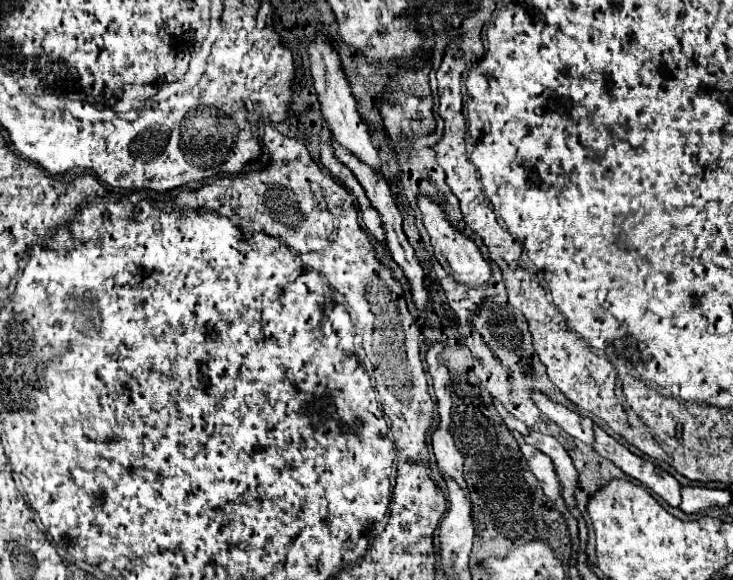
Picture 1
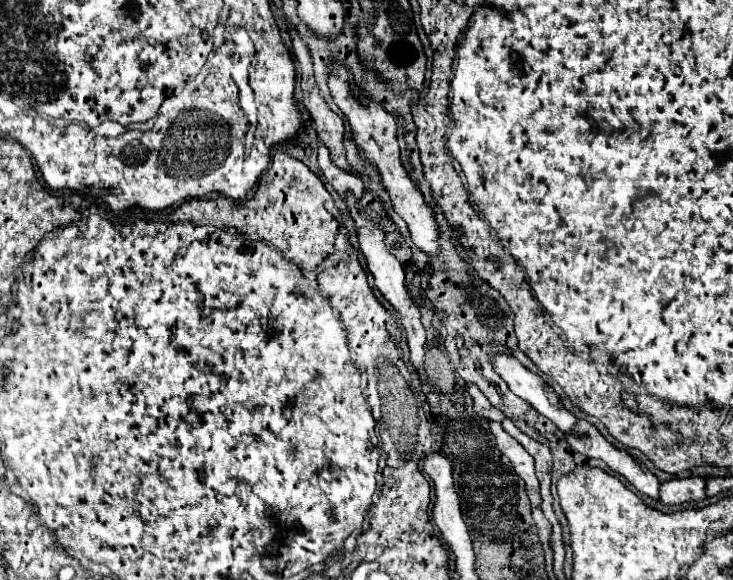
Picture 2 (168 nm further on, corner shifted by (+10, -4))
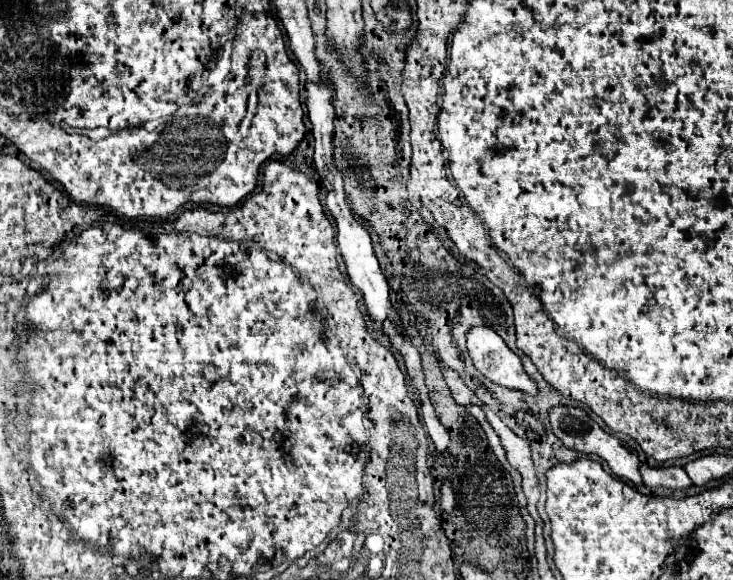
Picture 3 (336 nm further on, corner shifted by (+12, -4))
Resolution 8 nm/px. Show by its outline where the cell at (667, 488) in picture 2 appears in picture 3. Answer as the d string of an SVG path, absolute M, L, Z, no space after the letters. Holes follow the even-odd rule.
M640 465L642 479L650 489L688 489L692 487L692 479L684 473L682 467L658 467L652 469L648 465Z

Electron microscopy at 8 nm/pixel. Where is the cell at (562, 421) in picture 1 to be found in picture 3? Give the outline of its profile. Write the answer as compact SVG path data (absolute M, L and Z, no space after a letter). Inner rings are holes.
M474 327L466 333L466 339L472 363L486 379L516 391L524 391L530 397L540 393L538 383L524 371L520 357L512 353L502 337L490 327Z

